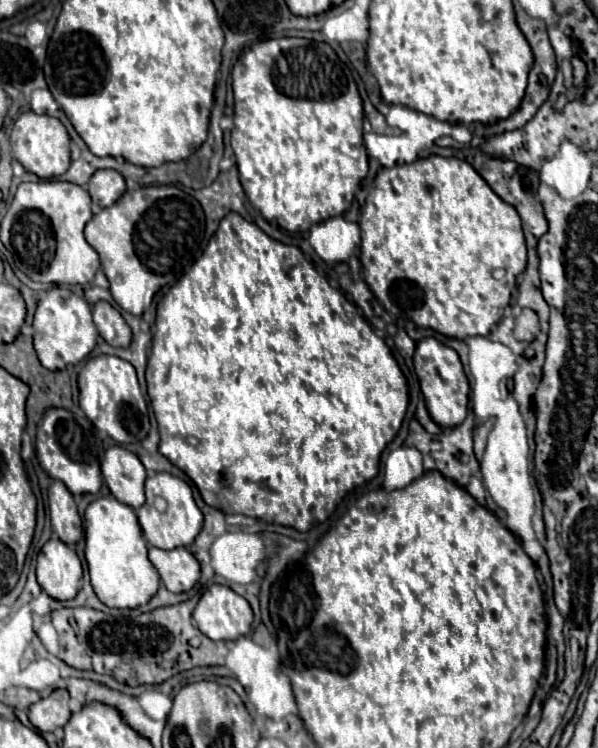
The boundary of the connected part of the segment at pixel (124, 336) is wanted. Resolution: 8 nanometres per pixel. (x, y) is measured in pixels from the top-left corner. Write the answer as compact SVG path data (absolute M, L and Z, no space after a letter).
M96 302L92 306L92 314L94 314L94 322L98 326L100 336L110 344L110 346L120 346L120 348L128 348L130 340L132 340L132 332L130 326L124 322L122 314L110 306L108 302Z

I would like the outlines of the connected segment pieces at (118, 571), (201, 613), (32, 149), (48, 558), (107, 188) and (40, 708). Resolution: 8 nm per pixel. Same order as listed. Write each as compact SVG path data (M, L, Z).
M96 498L86 508L86 562L90 582L100 598L110 608L136 608L146 604L158 590L160 578L154 564L148 560L148 544L142 538L134 510L116 498Z
M212 584L194 608L194 622L210 640L236 640L248 634L252 618L250 604L222 584Z
M24 112L14 122L12 134L10 134L10 146L14 158L32 174L36 174L42 180L62 176L70 166L70 136L64 128L64 124L58 118L46 116L46 114L34 114Z
M52 536L40 550L36 562L36 576L42 590L54 600L72 600L82 582L82 562L72 548Z
M98 170L88 182L88 194L96 208L108 208L126 192L124 178L116 170Z
M54 690L48 698L34 702L28 710L34 728L40 732L54 732L58 726L64 726L70 720L68 700L70 696L66 690Z

